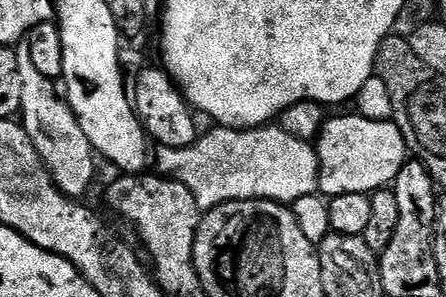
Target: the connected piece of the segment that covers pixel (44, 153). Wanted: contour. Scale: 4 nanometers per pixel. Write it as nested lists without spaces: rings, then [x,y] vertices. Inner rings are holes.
[[[26,46],[19,47],[18,69],[20,70],[20,123],[26,129],[32,146],[46,163],[60,191],[71,198],[82,195],[94,184],[94,160],[96,153],[88,142],[88,134],[80,130],[76,114],[54,87],[55,81],[40,74]]]

